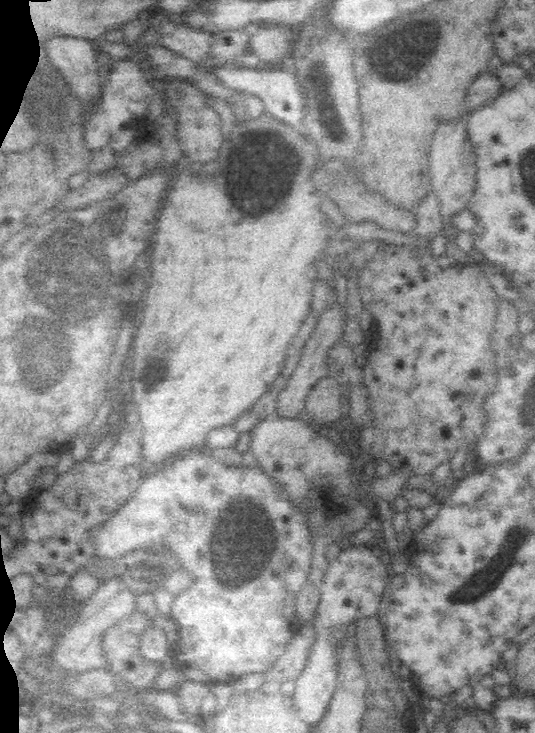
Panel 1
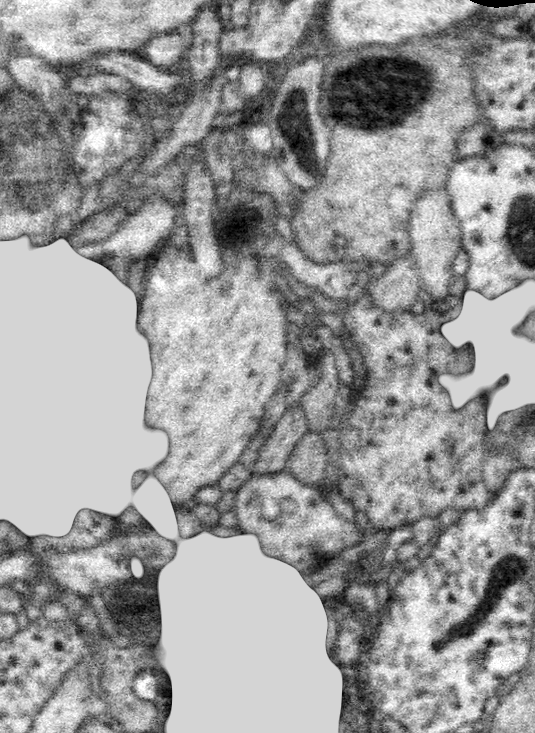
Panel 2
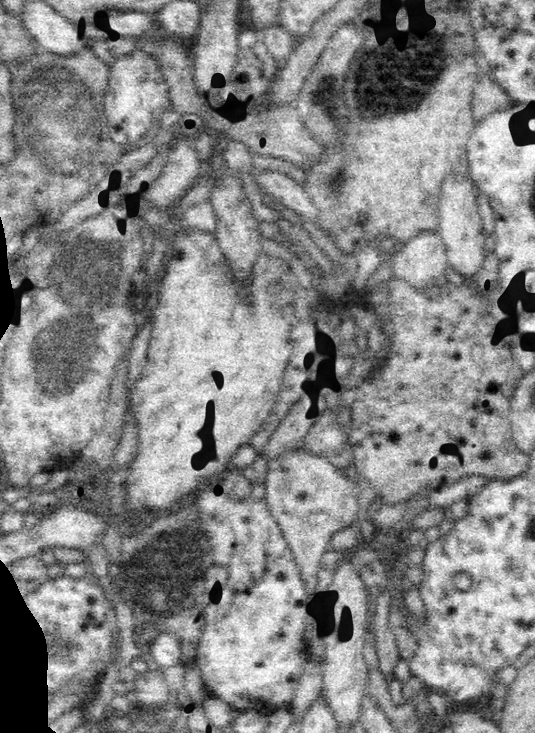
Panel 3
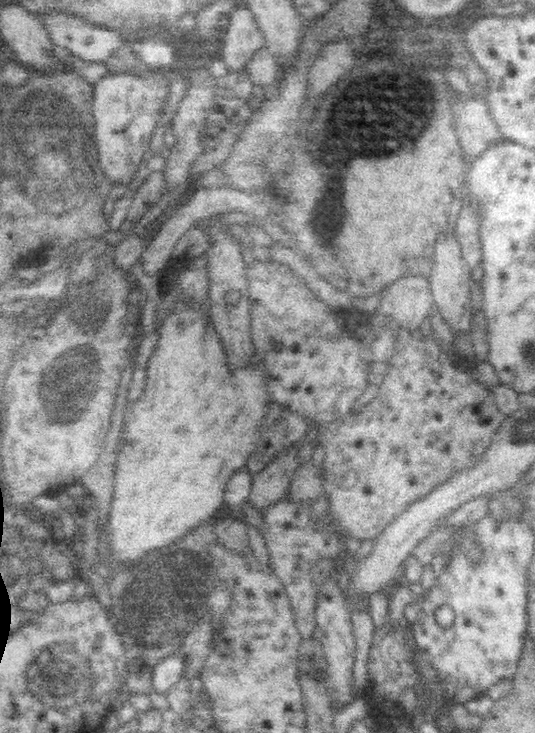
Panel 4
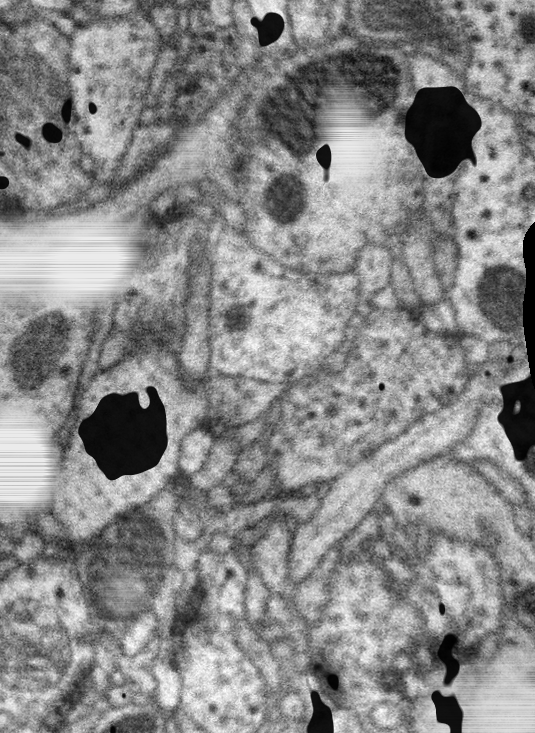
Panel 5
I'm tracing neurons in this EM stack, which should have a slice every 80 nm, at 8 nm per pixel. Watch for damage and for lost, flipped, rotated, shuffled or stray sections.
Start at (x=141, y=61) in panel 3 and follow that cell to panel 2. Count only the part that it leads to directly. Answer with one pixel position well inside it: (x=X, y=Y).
(x=110, y=131)

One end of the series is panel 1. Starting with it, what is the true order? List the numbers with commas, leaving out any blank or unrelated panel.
1, 2, 3, 4, 5

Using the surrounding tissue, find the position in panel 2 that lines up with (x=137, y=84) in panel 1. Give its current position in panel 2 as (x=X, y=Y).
(x=124, y=129)

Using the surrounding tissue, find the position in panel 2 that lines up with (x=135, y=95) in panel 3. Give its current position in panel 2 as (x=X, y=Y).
(x=111, y=128)

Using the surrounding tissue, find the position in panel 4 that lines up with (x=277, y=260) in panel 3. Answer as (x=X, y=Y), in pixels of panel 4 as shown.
(x=268, y=284)

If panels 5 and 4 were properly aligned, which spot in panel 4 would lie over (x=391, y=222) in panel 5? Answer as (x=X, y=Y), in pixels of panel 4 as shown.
(x=427, y=265)

